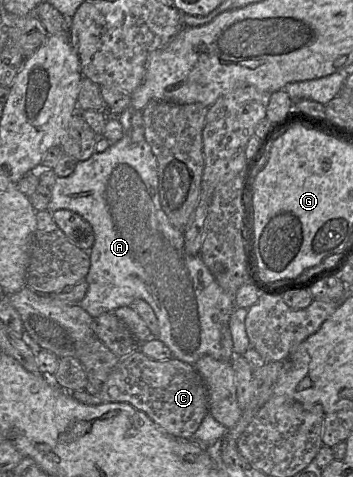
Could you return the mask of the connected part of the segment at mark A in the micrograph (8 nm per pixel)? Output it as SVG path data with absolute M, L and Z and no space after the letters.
M128 108L119 117L122 127L126 132L119 141L110 143L109 147L103 152L95 151L88 159L78 161L74 171L70 175L65 177L57 176L54 184L51 186L51 200L48 204L47 210L51 213L57 209L72 210L87 220L94 231L95 240L89 250L90 268L85 277L85 280L88 283L88 289L86 295L78 304L89 315L96 318L103 313L114 312L119 307L129 306L133 301L138 299L147 302L153 309L158 320L159 335L157 338L170 349L174 359L178 359L190 365L194 365L204 355L209 355L217 360L221 360L221 338L225 325L229 325L230 328L233 341L233 353L243 355L245 351L250 348L250 342L245 328L245 318L247 316L248 308L236 307L235 301L231 299L216 282L212 273L209 271L199 255L190 256L185 253L184 231L177 229L169 222L166 214L160 206L158 196L158 166L156 157L147 141L143 140L139 143L133 143L130 138L131 115L132 110Z

